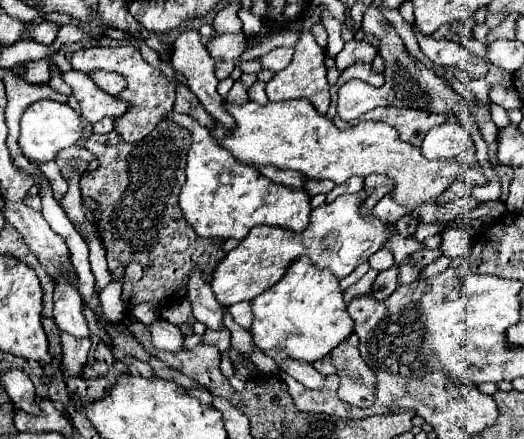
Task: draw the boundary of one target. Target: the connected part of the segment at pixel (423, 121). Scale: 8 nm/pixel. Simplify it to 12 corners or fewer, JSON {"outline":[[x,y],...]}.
{"outline":[[376,107],[360,121],[386,121],[400,139],[420,145],[448,115],[410,107]]}

